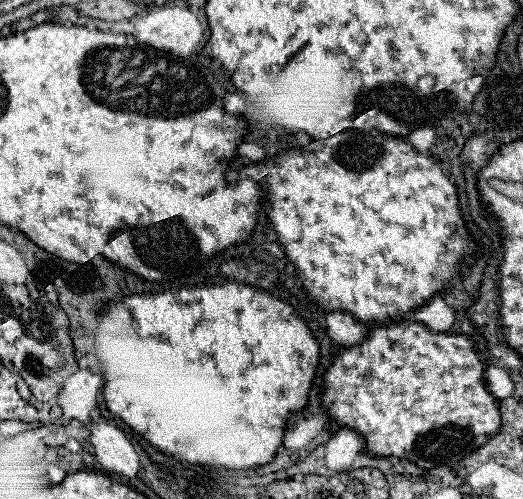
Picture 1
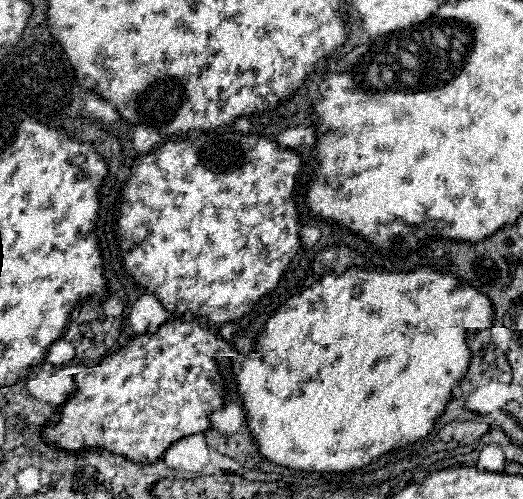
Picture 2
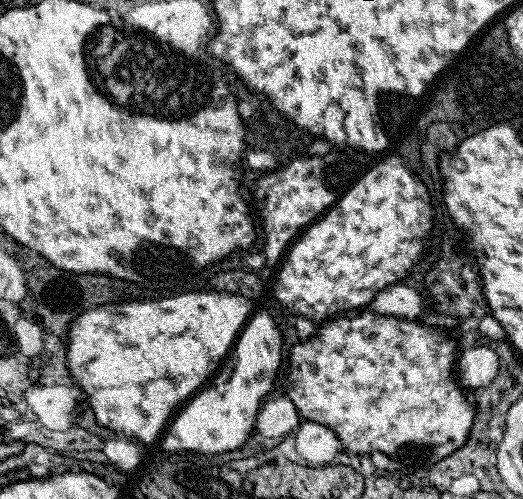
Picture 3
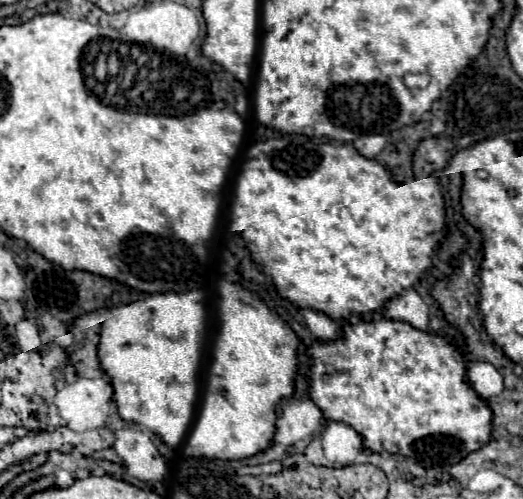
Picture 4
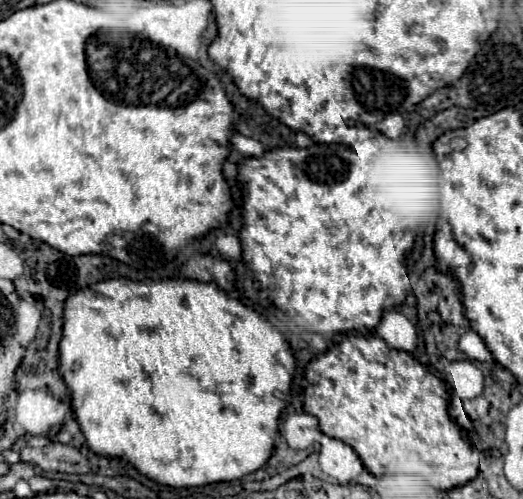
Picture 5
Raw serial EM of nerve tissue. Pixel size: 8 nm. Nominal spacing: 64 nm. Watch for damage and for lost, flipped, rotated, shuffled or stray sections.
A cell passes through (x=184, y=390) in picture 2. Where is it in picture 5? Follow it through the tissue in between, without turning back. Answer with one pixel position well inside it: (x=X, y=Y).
(x=388, y=409)

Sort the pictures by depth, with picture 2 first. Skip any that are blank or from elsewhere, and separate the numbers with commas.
2, 5, 3, 4, 1

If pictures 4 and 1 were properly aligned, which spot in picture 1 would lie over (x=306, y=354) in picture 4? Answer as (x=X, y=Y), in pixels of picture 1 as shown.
(x=319, y=358)

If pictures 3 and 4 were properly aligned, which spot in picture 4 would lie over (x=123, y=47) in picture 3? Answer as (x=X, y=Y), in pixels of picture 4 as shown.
(x=110, y=53)

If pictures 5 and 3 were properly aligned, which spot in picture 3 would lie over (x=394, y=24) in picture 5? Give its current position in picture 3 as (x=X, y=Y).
(x=410, y=46)

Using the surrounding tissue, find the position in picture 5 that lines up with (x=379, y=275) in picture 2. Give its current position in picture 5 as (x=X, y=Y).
(x=160, y=280)

